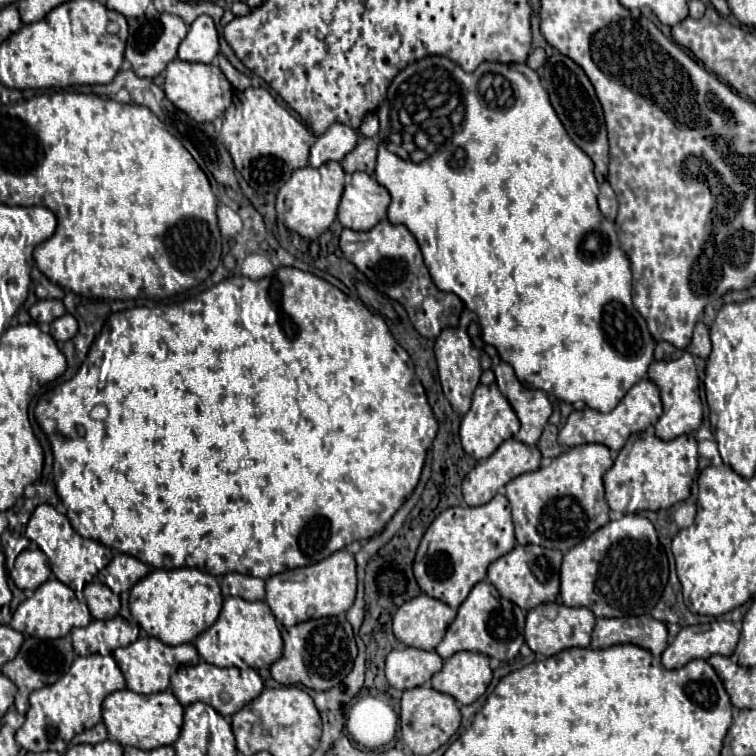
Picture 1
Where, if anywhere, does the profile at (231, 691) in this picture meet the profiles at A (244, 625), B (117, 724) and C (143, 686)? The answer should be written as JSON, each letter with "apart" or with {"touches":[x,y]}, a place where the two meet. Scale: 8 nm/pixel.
{"A":{"touches":[213,663]},"B":{"touches":[176,698]},"C":{"touches":[177,669]}}

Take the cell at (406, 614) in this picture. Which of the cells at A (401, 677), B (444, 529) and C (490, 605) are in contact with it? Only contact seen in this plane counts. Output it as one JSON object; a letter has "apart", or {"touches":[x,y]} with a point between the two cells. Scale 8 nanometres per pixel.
{"A":{"touches":[417,647]},"B":{"touches":[440,600]},"C":{"touches":[446,631]}}

